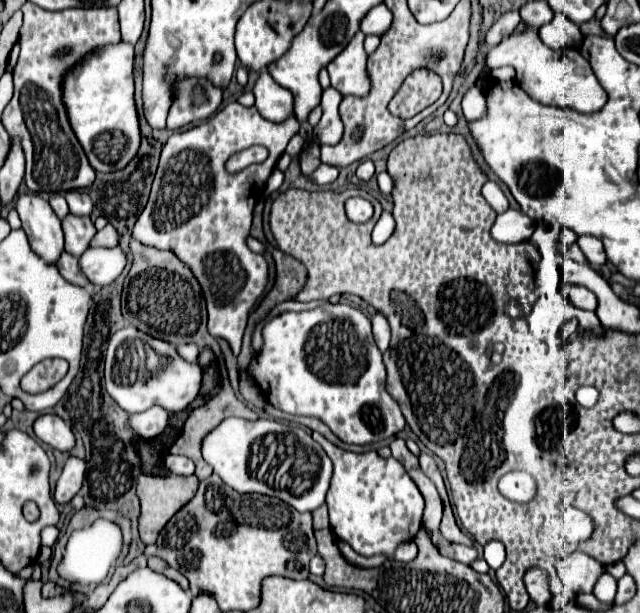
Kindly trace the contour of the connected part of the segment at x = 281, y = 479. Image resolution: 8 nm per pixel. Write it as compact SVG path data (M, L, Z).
M243 418L223 420L213 432L205 436L203 458L213 466L213 472L237 492L277 496L299 512L313 512L325 502L333 470L329 456L307 430L273 418L261 418L255 422Z

